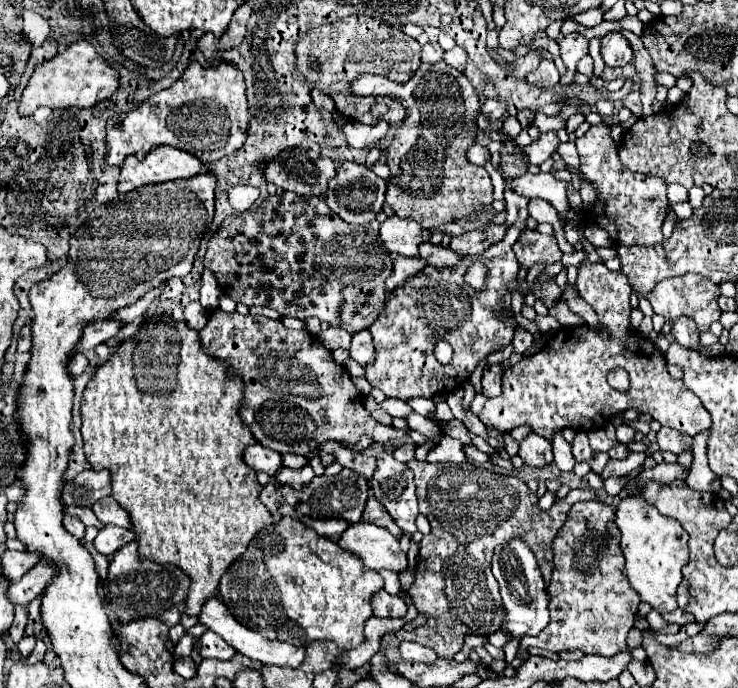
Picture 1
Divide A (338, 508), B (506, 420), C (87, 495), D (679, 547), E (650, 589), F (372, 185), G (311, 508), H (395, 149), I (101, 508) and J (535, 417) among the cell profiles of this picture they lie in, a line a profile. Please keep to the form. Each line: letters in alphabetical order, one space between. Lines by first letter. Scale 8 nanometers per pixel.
A G
B J
C
D E
F
H
I

